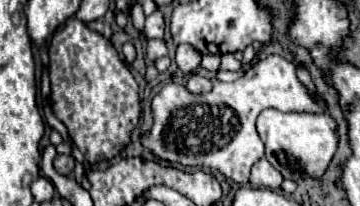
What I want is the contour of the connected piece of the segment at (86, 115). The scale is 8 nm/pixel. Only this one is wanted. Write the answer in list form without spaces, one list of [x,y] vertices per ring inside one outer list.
[[[69,18],[67,26],[51,40],[49,74],[53,112],[67,126],[87,162],[95,166],[101,160],[115,158],[131,142],[141,104],[139,86],[109,38],[89,30],[81,20]]]

